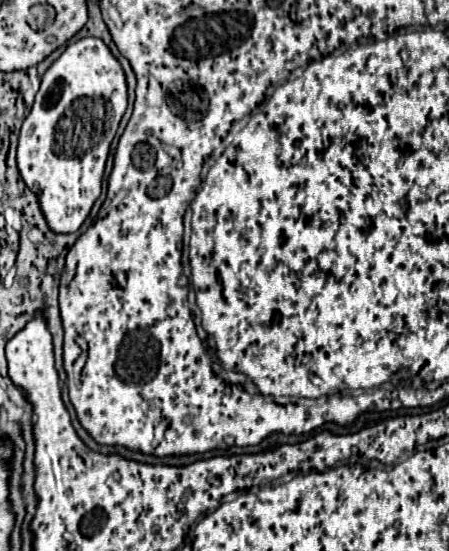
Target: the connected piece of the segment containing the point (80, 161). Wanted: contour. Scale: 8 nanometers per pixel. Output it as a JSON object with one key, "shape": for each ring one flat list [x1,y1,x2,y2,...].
{"shape":[[84,37,70,43,44,73,32,111,28,113,20,129,16,163,26,187,38,195,40,211,54,233,74,233,88,217,94,201,100,195,102,173,108,159,110,143,116,135,126,105,128,95,124,71,102,39]]}

